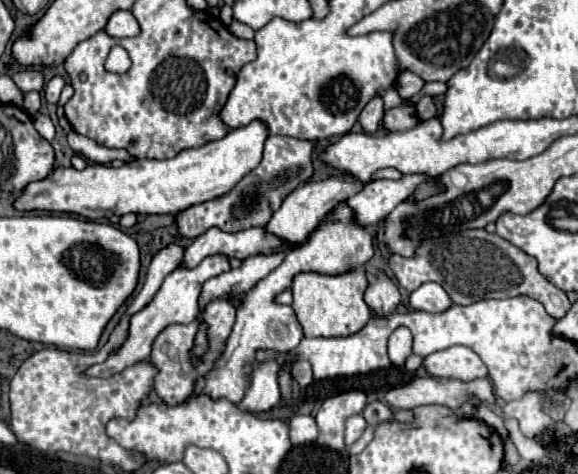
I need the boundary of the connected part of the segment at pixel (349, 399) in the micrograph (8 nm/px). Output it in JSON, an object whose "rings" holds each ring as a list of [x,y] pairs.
{"rings":[[[347,391],[347,393],[325,399],[321,409],[315,415],[315,421],[319,427],[317,443],[333,451],[343,451],[345,449],[345,443],[343,443],[345,421],[347,417],[361,413],[365,405],[367,405],[367,397],[363,391]]]}

